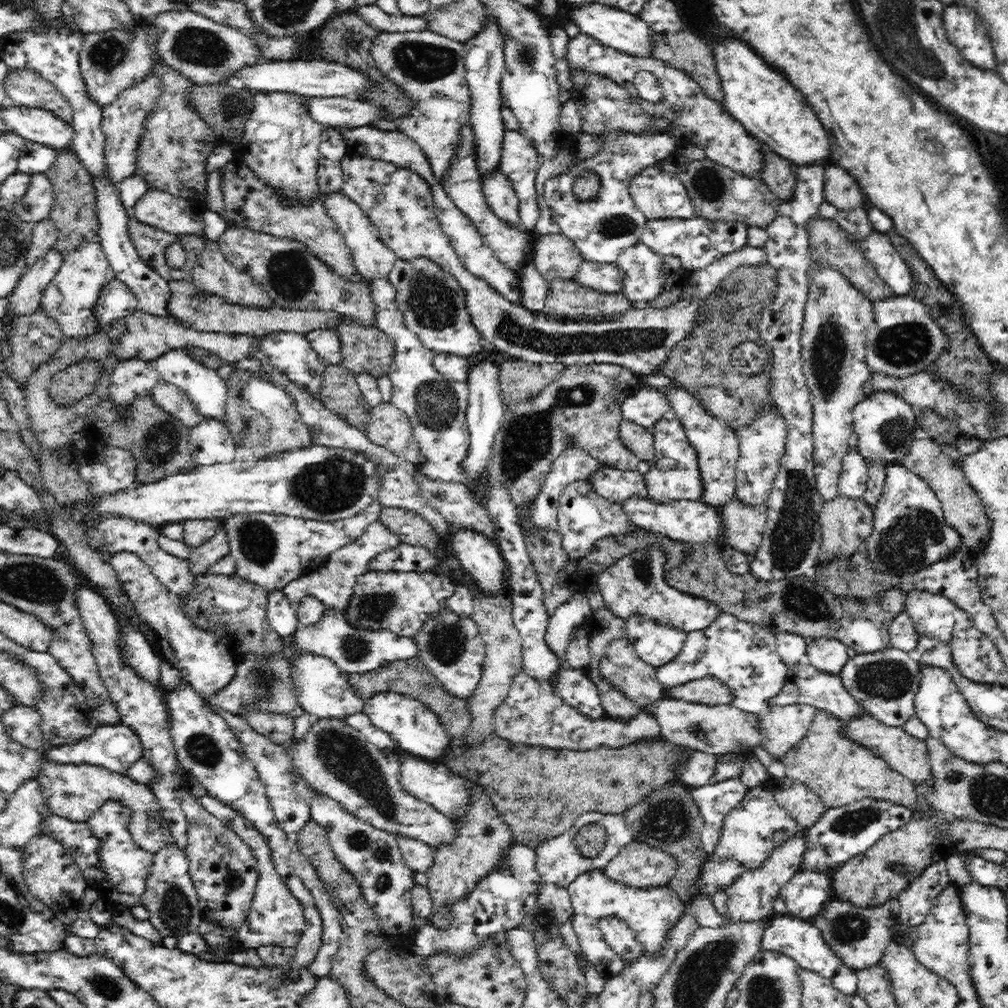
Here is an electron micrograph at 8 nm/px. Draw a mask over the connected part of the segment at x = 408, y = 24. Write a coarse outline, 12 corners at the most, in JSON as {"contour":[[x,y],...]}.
{"contour":[[378,5],[354,9],[378,31],[428,29],[422,17],[385,14]]}

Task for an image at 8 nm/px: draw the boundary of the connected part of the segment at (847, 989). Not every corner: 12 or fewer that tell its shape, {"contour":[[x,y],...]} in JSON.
{"contour":[[771,917],[763,950],[795,960],[848,996],[846,966],[812,921]]}

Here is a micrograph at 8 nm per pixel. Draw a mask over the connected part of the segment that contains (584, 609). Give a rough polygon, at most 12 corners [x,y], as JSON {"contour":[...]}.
{"contour":[[577,589],[549,615],[545,642],[560,663],[573,628],[587,623],[588,596]]}

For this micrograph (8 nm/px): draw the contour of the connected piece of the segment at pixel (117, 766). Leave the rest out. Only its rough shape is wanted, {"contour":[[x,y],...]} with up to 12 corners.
{"contour":[[101,724],[64,747],[49,761],[100,765],[126,774],[142,757],[136,731]]}

